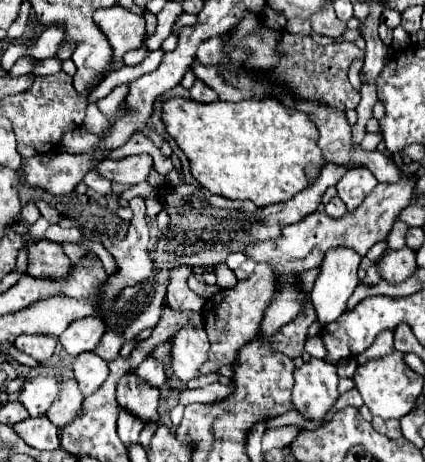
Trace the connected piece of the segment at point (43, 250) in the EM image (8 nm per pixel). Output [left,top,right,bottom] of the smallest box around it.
[27,239,71,279]

